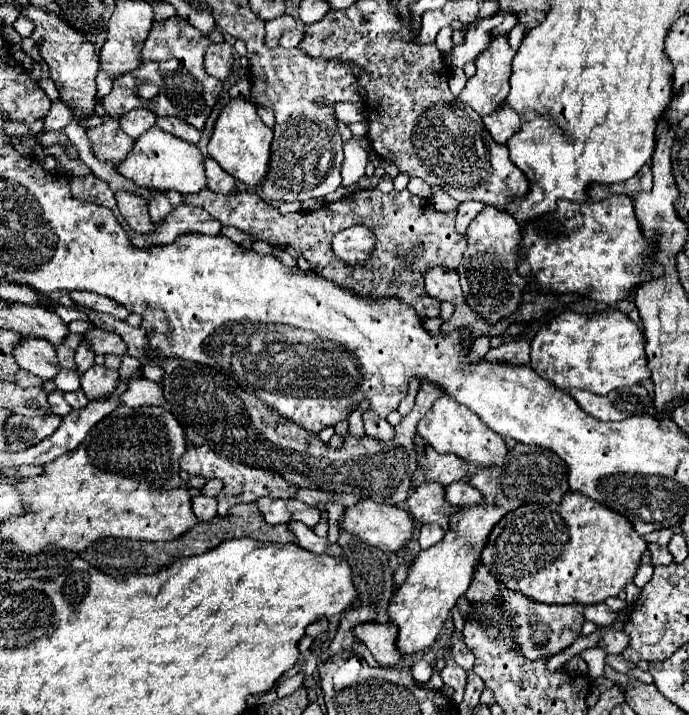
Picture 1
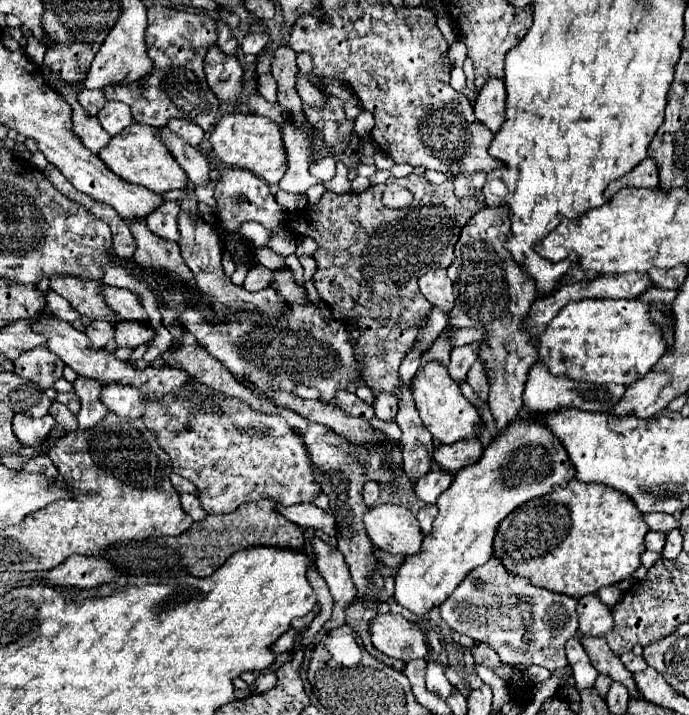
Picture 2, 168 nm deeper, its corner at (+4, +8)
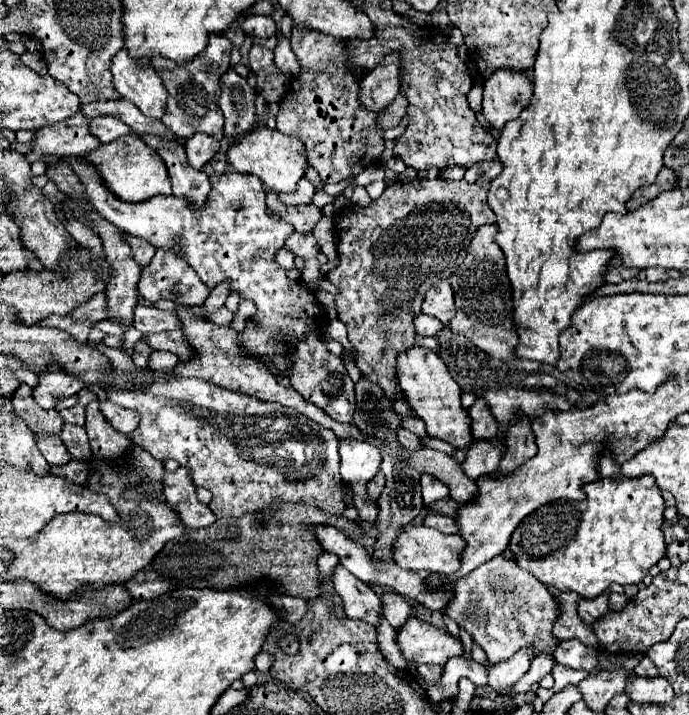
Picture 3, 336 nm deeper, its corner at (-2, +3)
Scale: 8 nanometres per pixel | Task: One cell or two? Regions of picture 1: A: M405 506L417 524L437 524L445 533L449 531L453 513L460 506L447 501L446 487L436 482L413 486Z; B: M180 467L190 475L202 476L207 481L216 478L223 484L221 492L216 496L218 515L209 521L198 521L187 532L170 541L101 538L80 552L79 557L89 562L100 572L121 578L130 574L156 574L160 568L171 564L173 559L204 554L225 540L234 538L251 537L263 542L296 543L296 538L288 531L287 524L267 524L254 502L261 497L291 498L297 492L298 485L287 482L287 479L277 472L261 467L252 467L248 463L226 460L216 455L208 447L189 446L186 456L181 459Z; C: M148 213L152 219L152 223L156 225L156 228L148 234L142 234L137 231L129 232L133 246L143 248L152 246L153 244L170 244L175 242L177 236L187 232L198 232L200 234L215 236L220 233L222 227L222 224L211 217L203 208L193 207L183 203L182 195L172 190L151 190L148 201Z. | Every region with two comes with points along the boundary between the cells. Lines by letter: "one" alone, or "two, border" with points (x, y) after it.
A: one
B: two, border (253, 503), (235, 504), (224, 515), (218, 515)
C: two, border (182, 203), (168, 214), (155, 224)

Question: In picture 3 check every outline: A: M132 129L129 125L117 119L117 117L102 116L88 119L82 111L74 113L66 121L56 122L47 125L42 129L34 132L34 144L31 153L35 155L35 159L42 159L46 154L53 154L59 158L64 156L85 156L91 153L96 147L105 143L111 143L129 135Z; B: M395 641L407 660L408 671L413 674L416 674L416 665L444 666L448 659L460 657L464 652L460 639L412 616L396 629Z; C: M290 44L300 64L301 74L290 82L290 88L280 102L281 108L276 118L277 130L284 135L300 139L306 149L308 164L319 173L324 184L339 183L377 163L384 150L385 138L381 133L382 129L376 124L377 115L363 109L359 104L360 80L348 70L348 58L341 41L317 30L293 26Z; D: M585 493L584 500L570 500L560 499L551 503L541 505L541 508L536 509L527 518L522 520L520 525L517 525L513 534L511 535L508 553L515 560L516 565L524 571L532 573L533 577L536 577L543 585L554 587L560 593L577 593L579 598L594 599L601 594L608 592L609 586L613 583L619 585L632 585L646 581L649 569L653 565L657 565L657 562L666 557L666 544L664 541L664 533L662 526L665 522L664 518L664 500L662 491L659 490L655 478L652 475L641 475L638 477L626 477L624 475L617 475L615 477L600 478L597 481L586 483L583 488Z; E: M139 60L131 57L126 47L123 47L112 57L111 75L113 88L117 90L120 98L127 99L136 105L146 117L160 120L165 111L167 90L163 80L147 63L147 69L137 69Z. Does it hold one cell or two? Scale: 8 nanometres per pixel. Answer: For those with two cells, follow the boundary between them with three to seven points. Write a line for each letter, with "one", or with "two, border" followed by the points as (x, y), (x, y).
A: two, border (90, 119), (88, 121), (89, 131), (102, 143)
B: one
C: one
D: one
E: one

